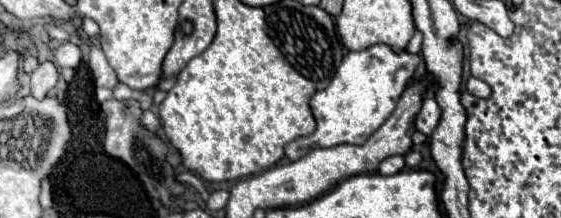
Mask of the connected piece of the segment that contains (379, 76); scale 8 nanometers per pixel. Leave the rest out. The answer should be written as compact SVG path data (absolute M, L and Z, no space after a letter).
M375 44L361 52L347 52L335 78L325 90L319 90L311 98L311 110L317 120L317 128L309 136L301 136L285 146L289 160L299 160L307 154L307 148L329 148L337 144L363 144L395 110L405 86L415 74L419 54L407 50L395 52L387 44Z

